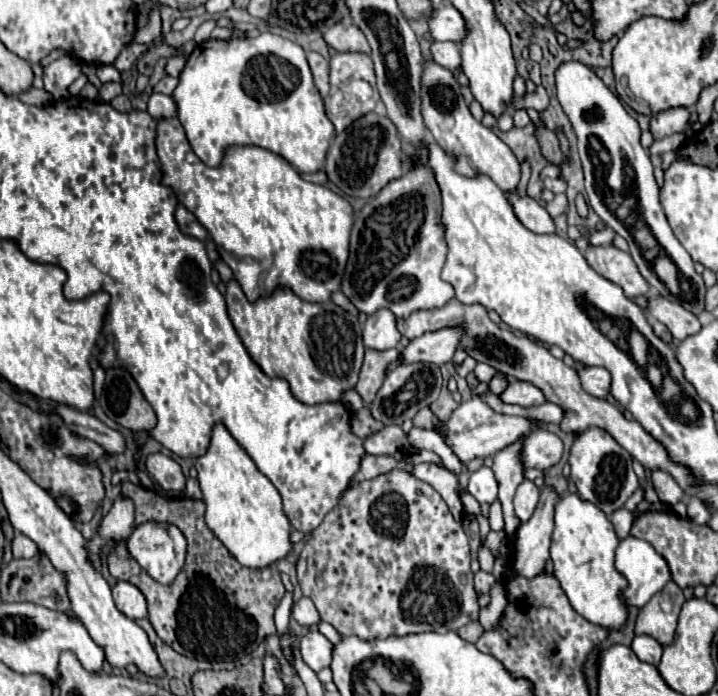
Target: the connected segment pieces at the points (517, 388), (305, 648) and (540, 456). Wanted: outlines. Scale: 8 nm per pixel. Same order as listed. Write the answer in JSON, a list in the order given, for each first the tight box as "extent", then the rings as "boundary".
[{"extent":[500,380,546,406],"boundary":[[[510,380],[510,386],[506,388],[506,392],[500,396],[504,402],[510,404],[520,404],[520,406],[540,406],[546,404],[546,396],[542,396],[540,388],[534,388],[534,384],[526,384],[522,380]]]},{"extent":[298,630,332,672],"boundary":[[[310,630],[306,636],[302,636],[298,646],[300,646],[302,660],[314,672],[320,672],[322,668],[330,666],[330,660],[332,660],[332,642],[328,642],[318,630]]]},{"extent":[522,428,564,470],"boundary":[[[546,428],[534,430],[526,438],[524,450],[522,450],[524,466],[526,468],[540,468],[540,470],[548,470],[554,464],[558,464],[562,454],[564,454],[562,440],[556,434],[548,432]]]}]

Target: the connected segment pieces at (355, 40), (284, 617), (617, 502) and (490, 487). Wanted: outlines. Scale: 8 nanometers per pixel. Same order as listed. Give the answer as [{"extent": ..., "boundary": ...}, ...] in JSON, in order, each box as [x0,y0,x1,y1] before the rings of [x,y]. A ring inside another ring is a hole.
[{"extent":[324,24,370,54],"boundary":[[[334,24],[324,32],[324,40],[338,52],[366,52],[370,54],[370,46],[366,36],[354,24]]]},{"extent":[274,592,294,634],"boundary":[[[286,592],[286,594],[284,594],[284,600],[278,604],[278,608],[276,608],[276,616],[274,616],[274,620],[276,620],[276,628],[280,630],[280,634],[288,630],[292,604],[294,604],[294,600],[292,600],[292,592]]]},{"extent":[570,428,640,516],"boundary":[[[588,428],[576,434],[574,444],[570,448],[570,466],[570,480],[576,484],[578,496],[598,506],[606,516],[620,510],[640,486],[638,476],[632,468],[632,456],[608,432],[600,428]]]},{"extent":[468,466,498,502],"boundary":[[[482,466],[478,472],[474,472],[468,480],[468,492],[478,500],[478,502],[496,502],[498,500],[498,482],[492,474],[490,468]]]}]

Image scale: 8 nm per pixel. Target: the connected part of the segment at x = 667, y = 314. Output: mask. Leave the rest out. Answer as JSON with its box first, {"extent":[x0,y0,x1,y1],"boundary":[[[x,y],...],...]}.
{"extent":[648,296,702,340],"boundary":[[[650,296],[648,314],[654,316],[656,320],[660,320],[662,324],[666,324],[676,340],[684,340],[688,336],[694,336],[702,328],[696,314],[692,314],[690,310],[686,310],[680,304],[670,302],[662,296]]]}

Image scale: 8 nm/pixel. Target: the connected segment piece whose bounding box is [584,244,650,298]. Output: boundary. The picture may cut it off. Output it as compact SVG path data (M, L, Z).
M608 244L608 246L588 246L584 256L600 276L606 276L610 282L618 284L628 298L648 294L650 284L646 284L628 252L622 252Z

